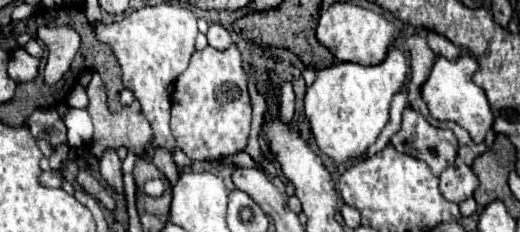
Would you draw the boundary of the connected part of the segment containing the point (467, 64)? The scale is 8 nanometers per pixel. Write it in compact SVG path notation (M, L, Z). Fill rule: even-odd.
M464 54L454 62L442 56L436 56L430 76L422 84L422 98L428 104L428 110L436 120L452 120L460 124L474 142L482 142L486 132L492 128L494 116L490 112L490 104L486 100L484 90L476 86L470 78L476 70L478 70L478 62L470 54Z

